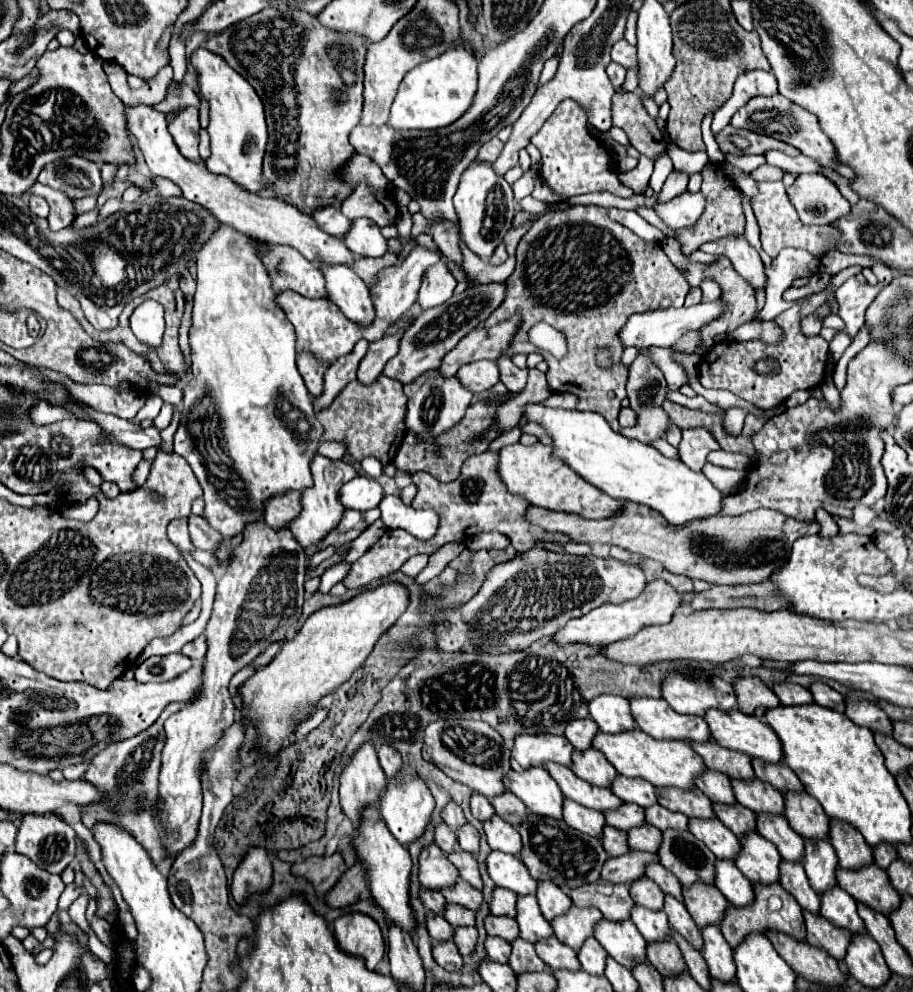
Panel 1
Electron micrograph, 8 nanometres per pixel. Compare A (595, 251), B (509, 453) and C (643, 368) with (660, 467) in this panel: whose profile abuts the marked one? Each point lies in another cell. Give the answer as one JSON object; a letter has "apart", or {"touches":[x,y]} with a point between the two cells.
{"A":{"touches":[602,415]},"B":{"touches":[583,477]},"C":{"touches":[635,438]}}

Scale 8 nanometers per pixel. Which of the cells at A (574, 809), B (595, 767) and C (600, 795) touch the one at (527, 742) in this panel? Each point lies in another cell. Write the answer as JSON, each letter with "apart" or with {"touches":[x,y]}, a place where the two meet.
{"A":"apart","B":{"touches":[572,758]},"C":{"touches":[556,762]}}

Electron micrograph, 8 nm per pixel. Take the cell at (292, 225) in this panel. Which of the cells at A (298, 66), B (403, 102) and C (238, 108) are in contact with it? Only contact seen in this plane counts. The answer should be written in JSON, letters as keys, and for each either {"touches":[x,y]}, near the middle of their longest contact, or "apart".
{"A":{"touches":[291,203]},"B":"apart","C":{"touches":[229,178]}}

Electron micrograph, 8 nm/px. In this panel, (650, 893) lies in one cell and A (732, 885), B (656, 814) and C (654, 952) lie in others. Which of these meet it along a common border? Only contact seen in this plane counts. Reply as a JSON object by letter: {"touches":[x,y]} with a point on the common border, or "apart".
{"A":"apart","B":"apart","C":"apart"}

